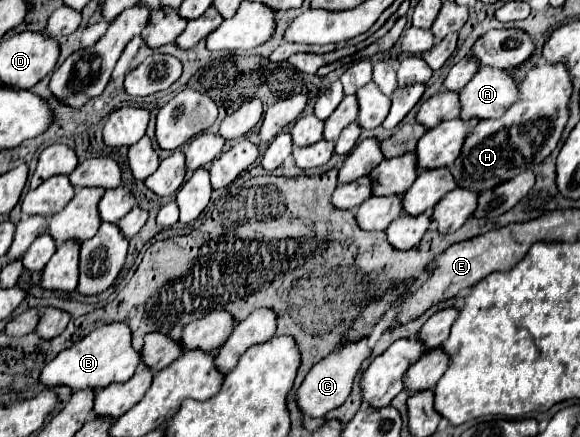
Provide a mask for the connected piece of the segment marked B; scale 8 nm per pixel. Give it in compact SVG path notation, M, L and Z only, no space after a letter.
M111 323L97 327L85 339L73 347L61 351L53 361L49 361L39 375L39 383L45 387L65 385L71 389L93 389L99 391L111 383L125 383L133 377L135 369L141 365L141 355L131 347L131 331L127 323Z

